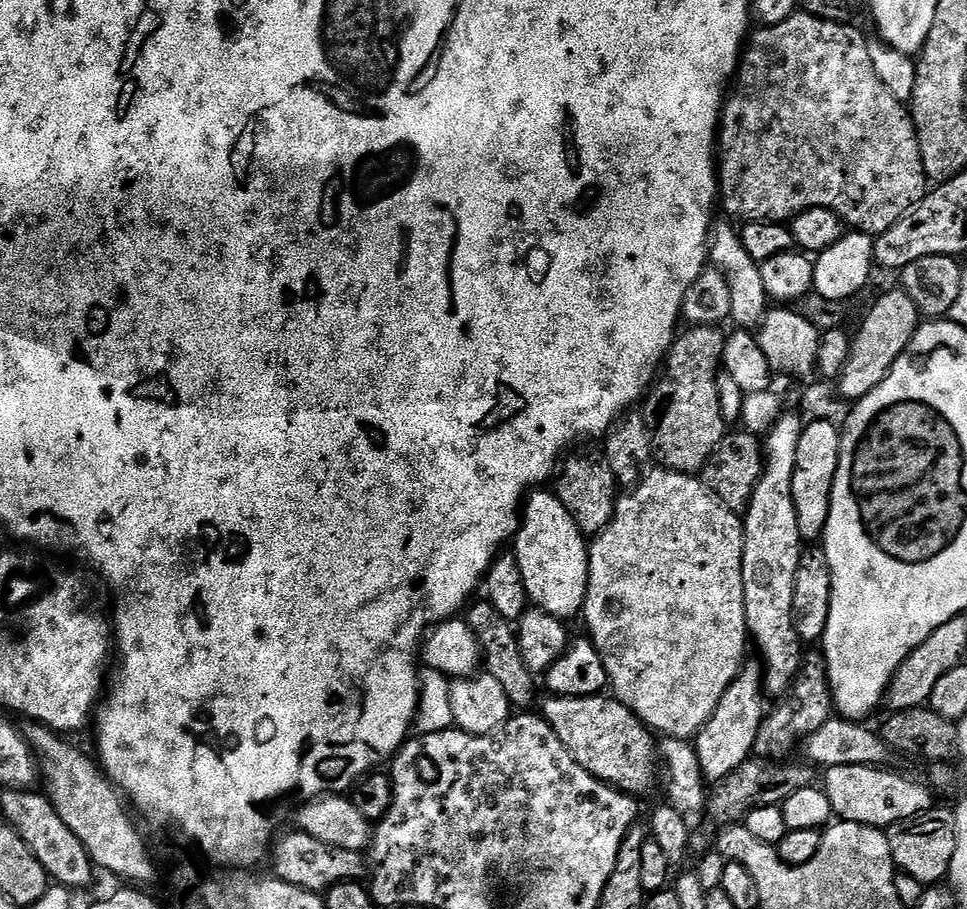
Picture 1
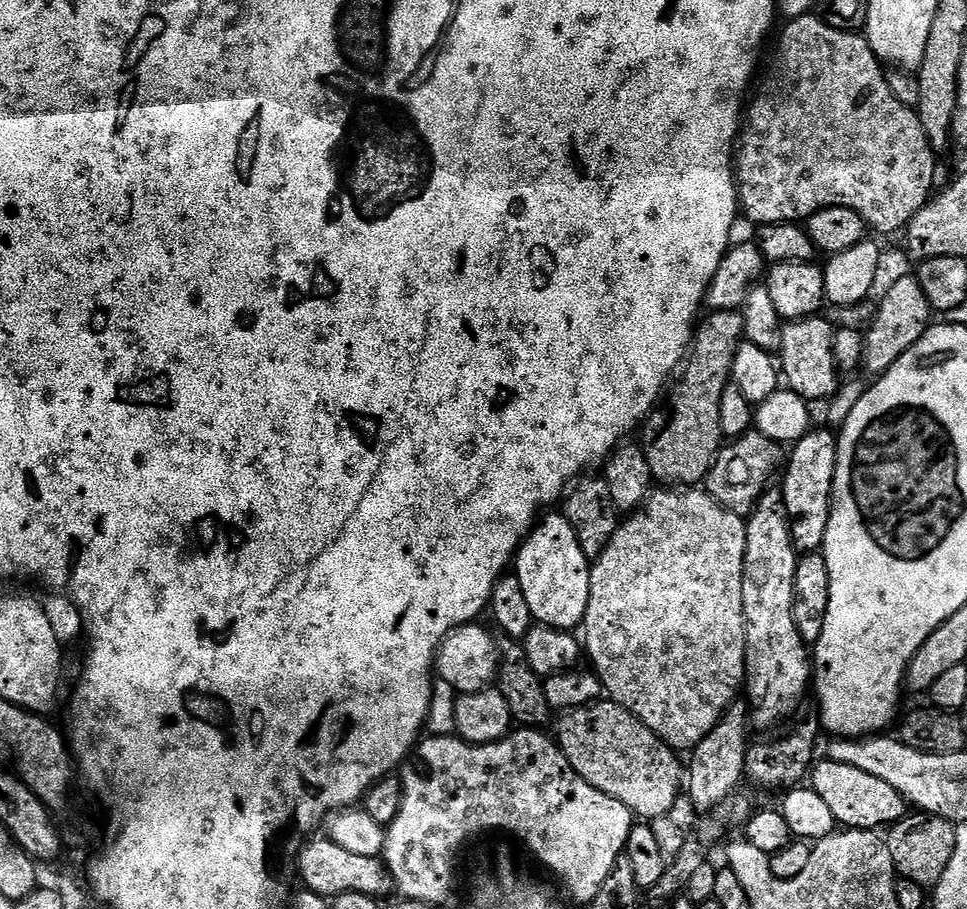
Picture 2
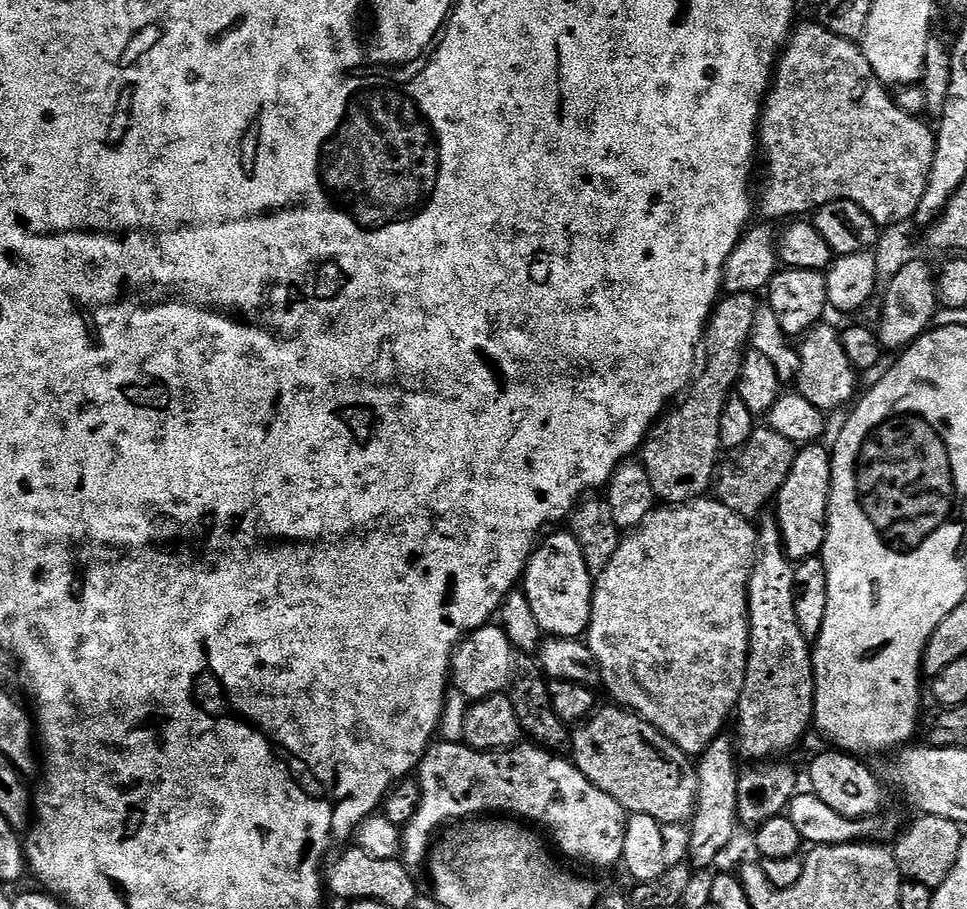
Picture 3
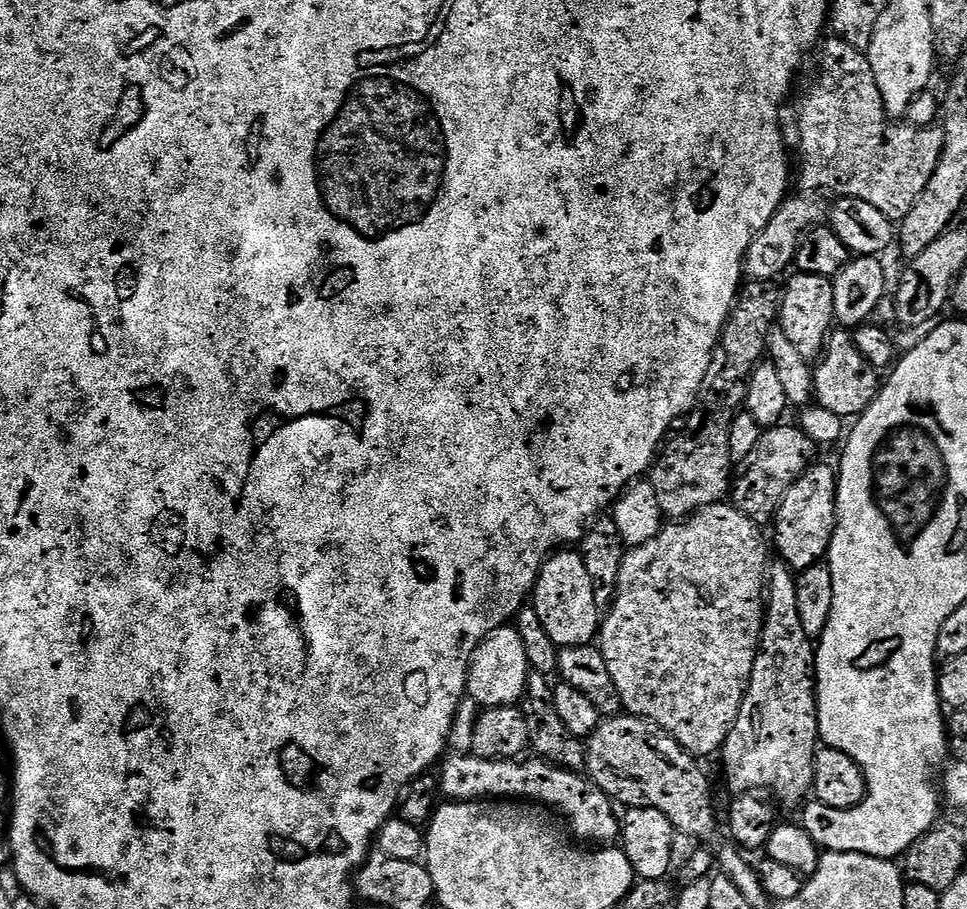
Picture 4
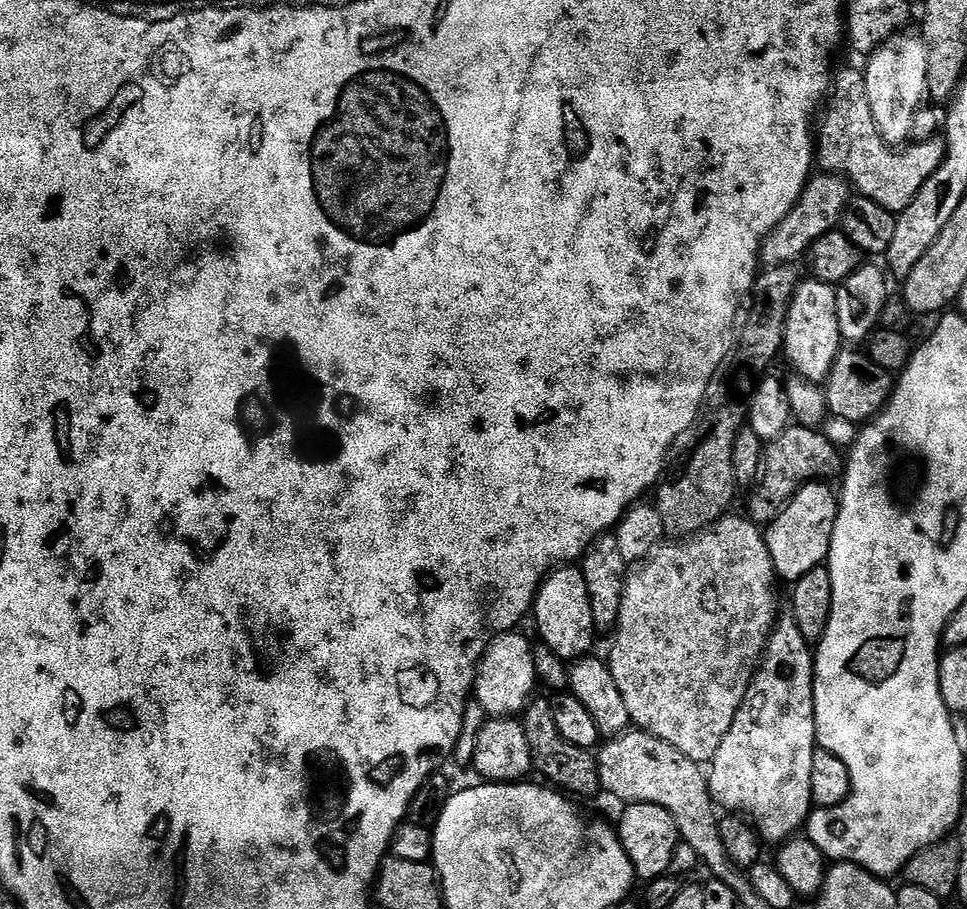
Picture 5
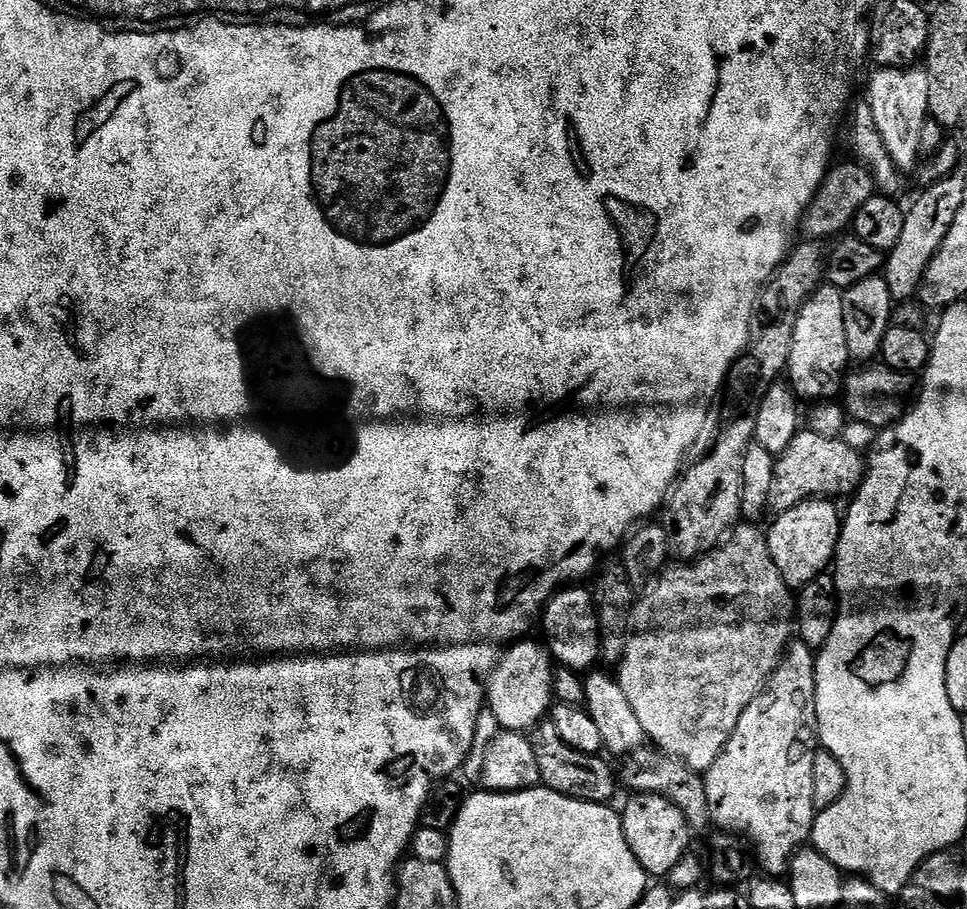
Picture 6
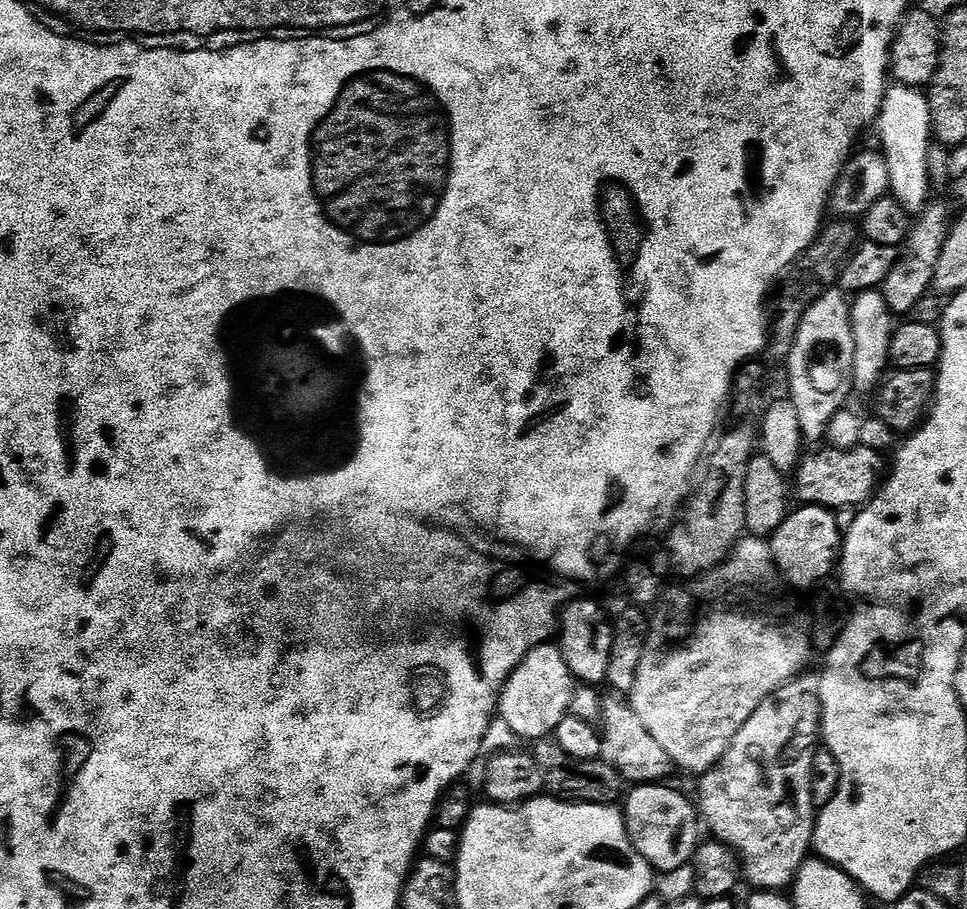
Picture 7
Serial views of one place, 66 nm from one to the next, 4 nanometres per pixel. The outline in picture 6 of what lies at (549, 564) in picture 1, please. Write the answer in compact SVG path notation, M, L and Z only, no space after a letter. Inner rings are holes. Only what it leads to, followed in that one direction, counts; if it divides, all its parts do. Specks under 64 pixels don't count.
M564 586L544 605L542 625L546 647L557 665L581 674L597 667L602 656L600 617L591 591L584 586ZM548 639L548 640L547 640ZM597 660L597 664L596 664Z

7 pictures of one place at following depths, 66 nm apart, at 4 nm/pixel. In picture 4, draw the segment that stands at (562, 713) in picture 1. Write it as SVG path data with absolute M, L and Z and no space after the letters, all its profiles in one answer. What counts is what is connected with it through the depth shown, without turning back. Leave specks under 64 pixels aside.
M631 714L603 719L585 743L585 769L597 788L617 805L662 810L676 832L688 834L697 842L716 836L712 788L700 764L701 761L691 756L672 736Z

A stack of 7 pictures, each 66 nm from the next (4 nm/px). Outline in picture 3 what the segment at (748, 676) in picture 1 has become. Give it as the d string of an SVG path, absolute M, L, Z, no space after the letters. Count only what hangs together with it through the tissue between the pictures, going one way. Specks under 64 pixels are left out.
M721 734L714 742L710 742L710 746L699 756L696 764L698 794L696 810L690 821L692 841L687 863L698 872L707 872L717 867L716 859L723 854L724 848L731 846L732 839L736 836L736 828L738 829L736 807L740 772L736 768L738 752L734 747L733 737L729 736Z

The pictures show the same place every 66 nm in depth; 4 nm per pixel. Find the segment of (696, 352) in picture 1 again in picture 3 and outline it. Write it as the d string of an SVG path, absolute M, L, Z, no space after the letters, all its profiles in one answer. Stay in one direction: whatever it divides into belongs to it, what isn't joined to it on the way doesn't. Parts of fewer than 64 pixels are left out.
M736 292L725 295L717 303L706 329L706 348L708 344L709 356L704 376L695 377L690 391L683 397L685 400L680 413L667 417L669 420L664 432L660 426L653 427L642 445L643 466L650 476L657 501L665 505L686 504L690 500L699 500L707 493L704 492L707 488L709 491L713 487L713 473L717 471L718 461L722 456L722 410L729 396L733 395L736 382L740 378L744 353L750 348L752 327L758 311L756 300L757 297L751 292Z

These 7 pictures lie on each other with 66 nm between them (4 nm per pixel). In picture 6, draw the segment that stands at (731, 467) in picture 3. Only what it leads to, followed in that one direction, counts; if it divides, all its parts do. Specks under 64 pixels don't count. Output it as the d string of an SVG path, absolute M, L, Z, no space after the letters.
M801 430L790 446L776 457L771 511L779 514L794 510L794 506L817 498L851 497L864 478L865 467L865 453L846 446L840 436L823 436L811 430Z

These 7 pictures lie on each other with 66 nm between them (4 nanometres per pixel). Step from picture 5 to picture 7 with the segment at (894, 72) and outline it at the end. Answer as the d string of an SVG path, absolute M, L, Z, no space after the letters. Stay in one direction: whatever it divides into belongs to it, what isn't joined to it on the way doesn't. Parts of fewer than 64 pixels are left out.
M905 84L889 87L884 93L884 101L881 102L879 124L881 144L879 147L888 167L890 195L910 214L919 214L930 200L928 149L934 137L927 95L921 89L907 88Z

